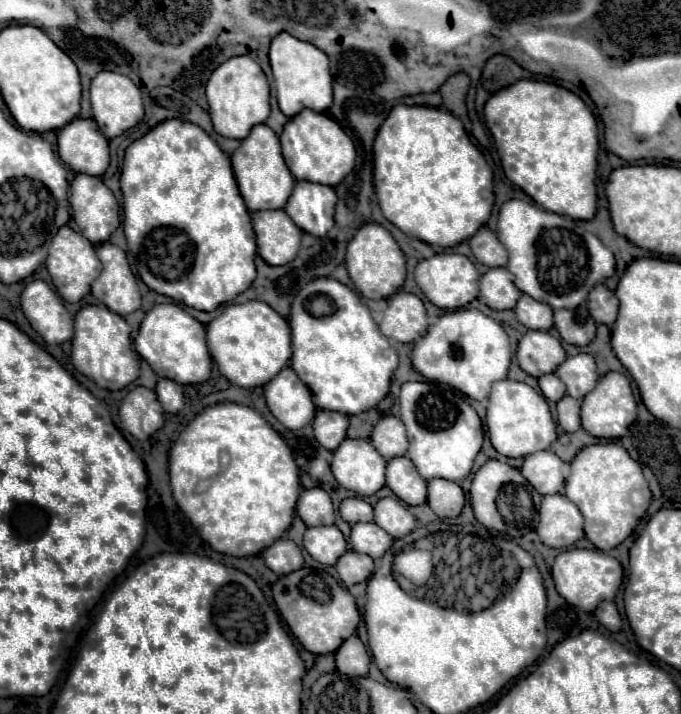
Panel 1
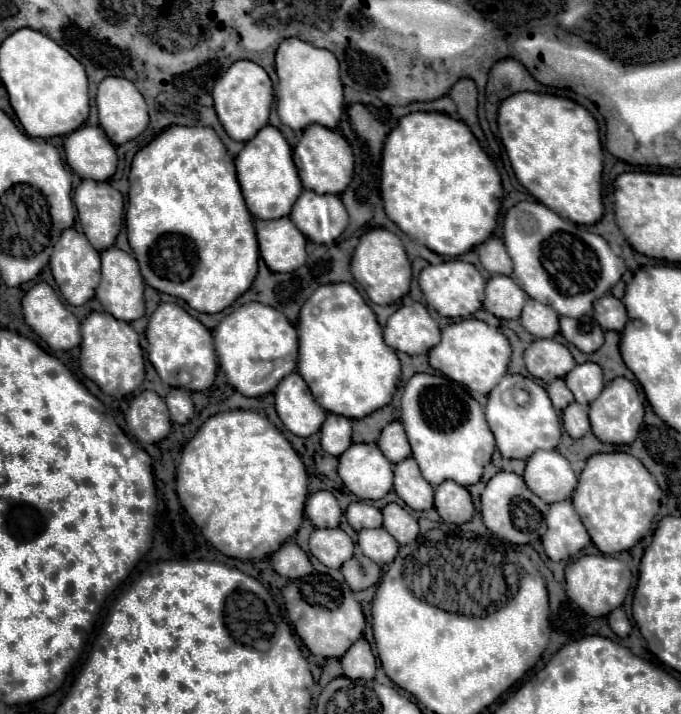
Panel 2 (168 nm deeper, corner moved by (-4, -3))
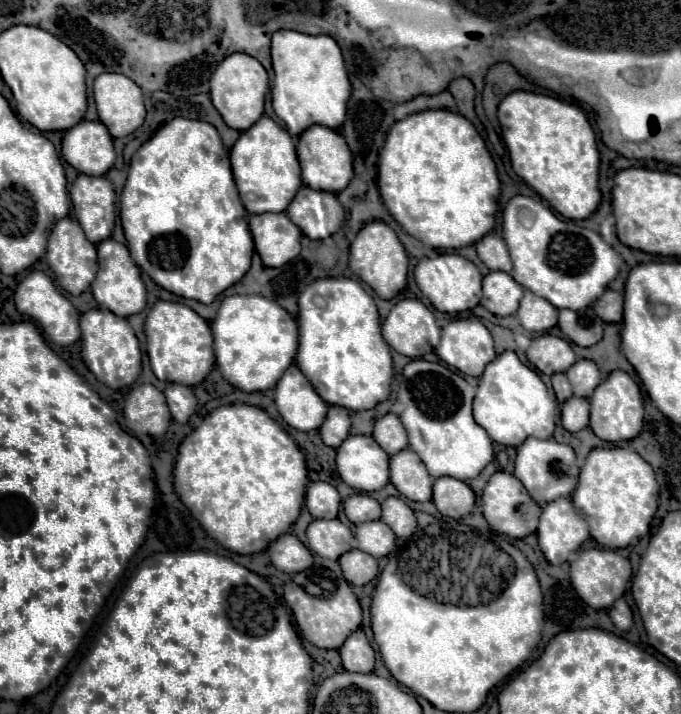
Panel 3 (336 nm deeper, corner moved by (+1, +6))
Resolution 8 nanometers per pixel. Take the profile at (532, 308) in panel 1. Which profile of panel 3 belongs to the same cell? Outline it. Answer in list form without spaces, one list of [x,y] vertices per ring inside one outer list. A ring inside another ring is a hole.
[[[526,289],[516,317],[526,331],[542,333],[542,331],[552,329],[558,323],[558,309],[554,309],[554,305],[550,305],[546,299]]]

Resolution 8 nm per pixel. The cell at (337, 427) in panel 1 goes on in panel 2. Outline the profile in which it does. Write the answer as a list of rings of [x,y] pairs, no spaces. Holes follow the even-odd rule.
[[[327,414],[321,426],[321,448],[333,456],[343,454],[351,446],[351,418]]]

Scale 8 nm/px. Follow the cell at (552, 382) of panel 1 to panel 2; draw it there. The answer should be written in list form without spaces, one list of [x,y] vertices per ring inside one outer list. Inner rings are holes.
[[[557,378],[555,382],[551,382],[551,384],[547,386],[547,392],[549,392],[549,398],[551,398],[551,402],[553,402],[553,406],[555,406],[557,412],[561,412],[567,404],[573,402],[573,394],[571,394],[571,390],[565,386],[563,378]]]

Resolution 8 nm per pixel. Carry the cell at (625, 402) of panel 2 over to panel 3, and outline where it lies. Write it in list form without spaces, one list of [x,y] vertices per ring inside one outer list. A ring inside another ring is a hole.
[[[612,371],[590,397],[590,429],[604,441],[620,443],[638,437],[644,425],[644,405],[638,383],[624,371]]]

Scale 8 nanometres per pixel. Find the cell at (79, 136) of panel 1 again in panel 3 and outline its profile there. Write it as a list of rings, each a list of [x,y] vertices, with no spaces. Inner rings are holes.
[[[80,121],[64,133],[62,157],[84,175],[104,175],[116,159],[114,143],[100,121]]]

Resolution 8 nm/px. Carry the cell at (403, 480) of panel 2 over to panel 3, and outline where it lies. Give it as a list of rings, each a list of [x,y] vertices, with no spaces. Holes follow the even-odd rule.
[[[404,449],[390,457],[390,483],[412,501],[432,499],[434,479],[428,475],[422,459],[412,449]]]

